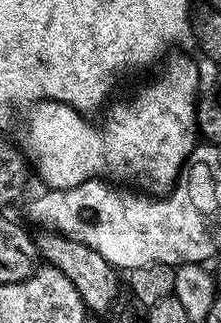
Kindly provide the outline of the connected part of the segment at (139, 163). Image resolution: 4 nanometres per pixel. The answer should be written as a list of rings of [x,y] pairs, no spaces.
[[[175,59],[167,68],[163,71],[163,76],[160,79],[152,81],[148,87],[143,87],[139,91],[139,96],[136,99],[131,99],[128,103],[115,103],[110,104],[111,107],[111,119],[107,119],[103,124],[98,127],[95,123],[90,123],[88,116],[74,107],[70,107],[67,103],[52,103],[50,101],[44,101],[34,108],[35,111],[31,115],[31,120],[27,123],[27,147],[25,146],[25,155],[29,160],[30,166],[40,175],[41,178],[47,182],[48,188],[56,191],[64,191],[70,187],[76,187],[81,185],[85,181],[90,179],[98,179],[100,177],[106,177],[111,181],[123,181],[119,179],[148,179],[155,187],[163,187],[162,189],[170,189],[175,186],[176,179],[179,178],[179,172],[183,170],[184,164],[187,163],[187,158],[195,152],[197,146],[197,140],[200,138],[201,126],[200,126],[200,108],[197,106],[197,96],[199,91],[199,67],[191,59]]]

